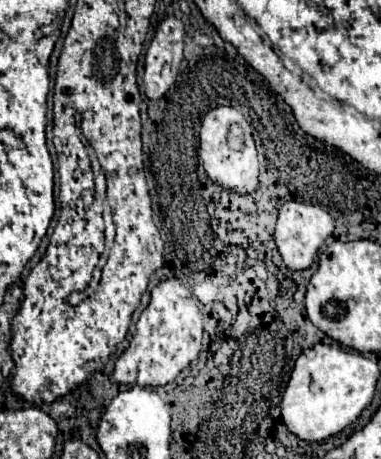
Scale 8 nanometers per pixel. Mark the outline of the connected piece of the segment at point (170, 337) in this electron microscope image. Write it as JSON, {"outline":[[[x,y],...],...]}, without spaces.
{"outline":[[[166,277],[152,289],[150,303],[136,321],[132,341],[116,359],[110,377],[140,377],[140,387],[168,385],[198,357],[202,349],[202,335],[204,321],[194,295],[180,279]]]}

